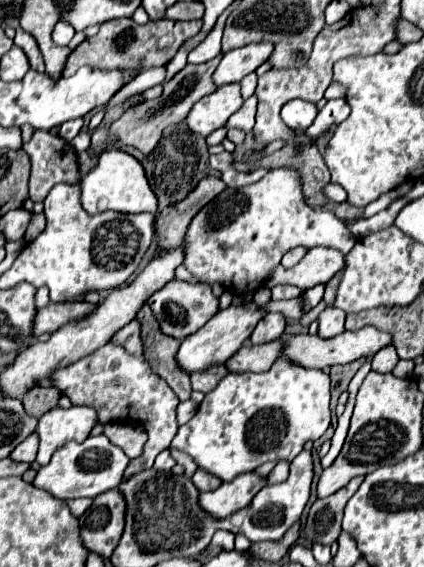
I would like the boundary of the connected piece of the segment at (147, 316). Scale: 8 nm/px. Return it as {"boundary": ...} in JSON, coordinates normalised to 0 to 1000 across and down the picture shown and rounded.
{"boundary":[[[354,540],[325,550],[325,564],[335,571],[340,631],[354,642],[392,642],[392,663],[401,663],[401,670],[429,670],[429,709],[448,705],[448,695],[453,695],[448,660],[434,656],[415,638],[415,621],[420,621],[415,614],[425,614],[425,603],[382,586]]]}

